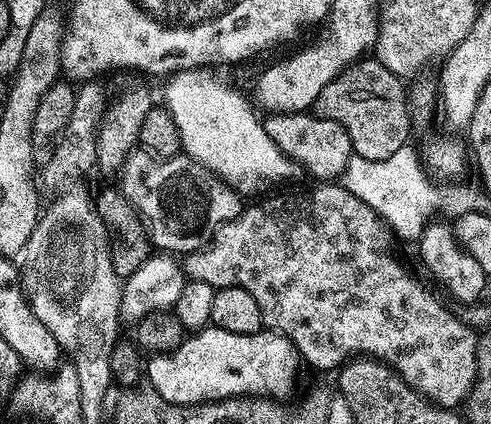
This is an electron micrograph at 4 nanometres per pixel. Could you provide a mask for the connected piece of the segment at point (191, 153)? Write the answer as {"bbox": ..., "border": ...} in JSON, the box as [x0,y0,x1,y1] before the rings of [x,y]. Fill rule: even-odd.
{"bbox":[163,68,303,198],"border":[[[188,68],[182,72],[172,73],[164,81],[165,101],[163,107],[168,112],[173,125],[177,127],[178,138],[184,155],[192,160],[194,165],[200,166],[206,173],[212,174],[218,181],[228,185],[242,198],[257,198],[260,192],[272,193],[280,184],[288,180],[297,180],[303,176],[303,169],[283,154],[271,137],[267,134],[262,117],[253,113],[251,105],[245,101],[245,96],[237,88],[232,88],[225,80],[216,76],[216,71],[204,68]]]}

